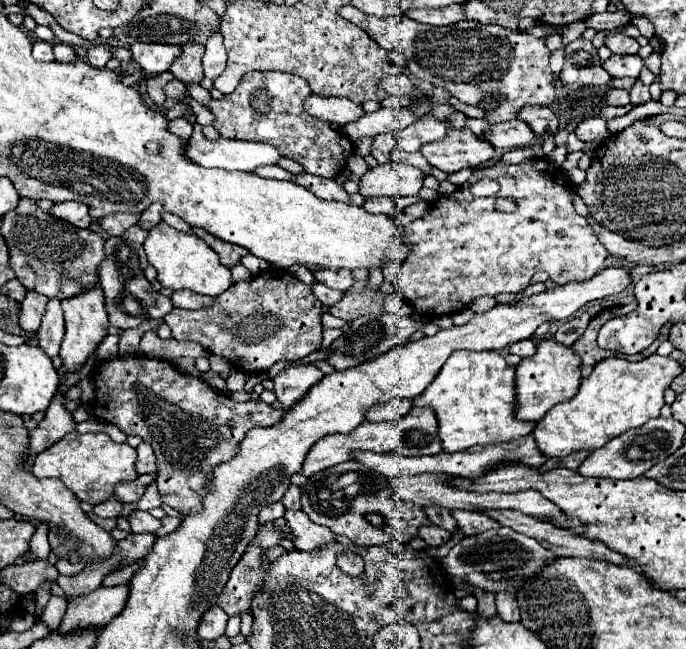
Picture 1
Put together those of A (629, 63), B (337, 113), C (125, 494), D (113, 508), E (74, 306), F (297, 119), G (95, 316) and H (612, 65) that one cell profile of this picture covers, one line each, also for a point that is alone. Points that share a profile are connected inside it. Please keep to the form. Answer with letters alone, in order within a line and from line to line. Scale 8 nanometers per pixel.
A H
B
C
D
E G
F

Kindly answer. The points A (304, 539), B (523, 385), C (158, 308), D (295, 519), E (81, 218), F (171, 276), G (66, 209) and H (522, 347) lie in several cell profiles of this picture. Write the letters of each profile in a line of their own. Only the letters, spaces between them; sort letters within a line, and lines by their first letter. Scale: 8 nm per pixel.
A D
B
C
E G
F
H

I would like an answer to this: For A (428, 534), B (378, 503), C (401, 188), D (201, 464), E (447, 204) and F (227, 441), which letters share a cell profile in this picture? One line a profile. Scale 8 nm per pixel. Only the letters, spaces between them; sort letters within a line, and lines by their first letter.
A
B
C
D F
E

